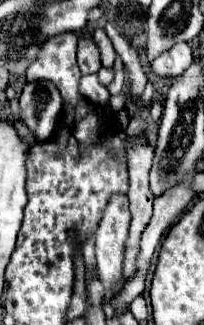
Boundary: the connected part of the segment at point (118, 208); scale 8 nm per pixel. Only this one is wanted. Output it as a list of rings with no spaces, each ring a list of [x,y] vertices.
[[[126,195],[110,197],[102,221],[96,229],[96,263],[98,279],[106,287],[106,297],[112,297],[112,287],[118,285],[122,277],[124,245],[130,227],[130,211]]]

